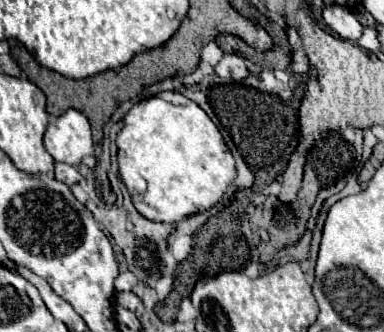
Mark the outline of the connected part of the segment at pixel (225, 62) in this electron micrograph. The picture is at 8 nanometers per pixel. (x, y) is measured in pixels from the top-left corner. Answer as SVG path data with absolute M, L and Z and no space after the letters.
M223 55L223 59L215 65L215 73L219 77L229 77L229 79L245 79L249 75L245 67L245 59L241 55Z

